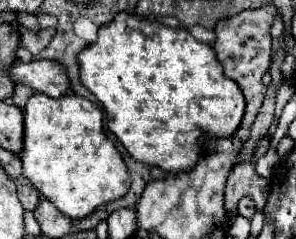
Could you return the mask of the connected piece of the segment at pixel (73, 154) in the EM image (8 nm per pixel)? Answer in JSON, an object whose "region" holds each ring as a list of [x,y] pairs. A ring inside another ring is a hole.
{"region":[[[34,93],[24,107],[22,171],[24,177],[68,217],[86,217],[92,209],[122,197],[130,187],[128,169],[102,129],[102,111],[78,95],[52,99]]]}

